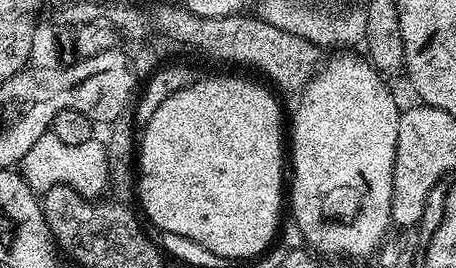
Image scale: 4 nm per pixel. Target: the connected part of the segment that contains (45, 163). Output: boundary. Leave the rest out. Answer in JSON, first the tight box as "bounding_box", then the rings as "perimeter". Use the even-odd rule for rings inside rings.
{"bounding_box":[22,133,108,197],"perimeter":[[[49,133],[38,137],[34,149],[26,153],[22,160],[22,174],[37,193],[49,191],[51,187],[69,187],[85,197],[100,197],[108,187],[108,154],[103,142],[93,141],[71,147],[62,145],[58,137]]]}

